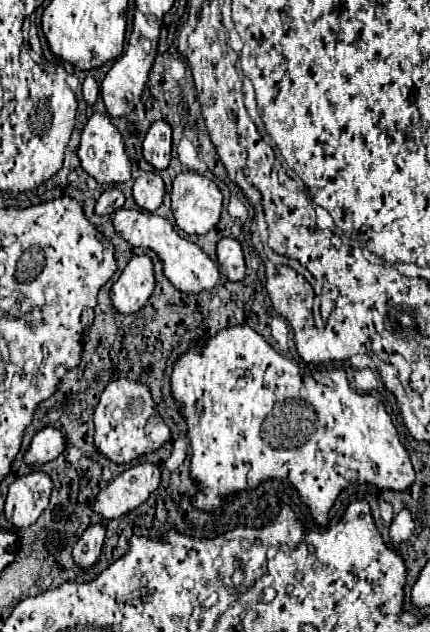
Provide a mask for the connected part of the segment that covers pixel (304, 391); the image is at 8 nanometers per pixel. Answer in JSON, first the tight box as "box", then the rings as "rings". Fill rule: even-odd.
{"box":[170,326,414,526],"rings":[[[232,326],[226,330],[220,330],[216,336],[208,338],[208,340],[196,340],[196,344],[192,348],[188,348],[176,362],[174,362],[174,370],[170,376],[170,384],[172,384],[172,396],[176,402],[180,402],[180,414],[186,420],[188,426],[188,440],[190,440],[190,448],[192,448],[192,460],[190,460],[190,476],[196,484],[196,494],[190,498],[192,506],[208,512],[208,514],[222,514],[222,504],[228,504],[230,498],[238,492],[238,490],[254,490],[258,488],[258,484],[262,484],[268,478],[278,478],[278,480],[286,480],[288,484],[294,486],[294,490],[298,492],[300,500],[308,506],[310,516],[316,520],[316,524],[324,526],[328,524],[328,512],[332,508],[332,504],[338,498],[338,492],[346,486],[344,478],[338,474],[336,466],[346,466],[348,470],[354,470],[358,474],[358,482],[368,482],[374,484],[376,488],[382,490],[394,490],[394,492],[402,492],[408,486],[412,486],[414,482],[414,468],[410,464],[410,456],[406,452],[406,448],[400,444],[398,440],[398,432],[388,416],[388,412],[384,410],[382,402],[376,400],[372,394],[358,394],[350,388],[346,372],[342,369],[334,369],[332,371],[321,371],[321,382],[316,382],[312,378],[312,374],[304,374],[292,360],[284,358],[282,354],[278,354],[258,332],[254,332],[250,326]]]}

